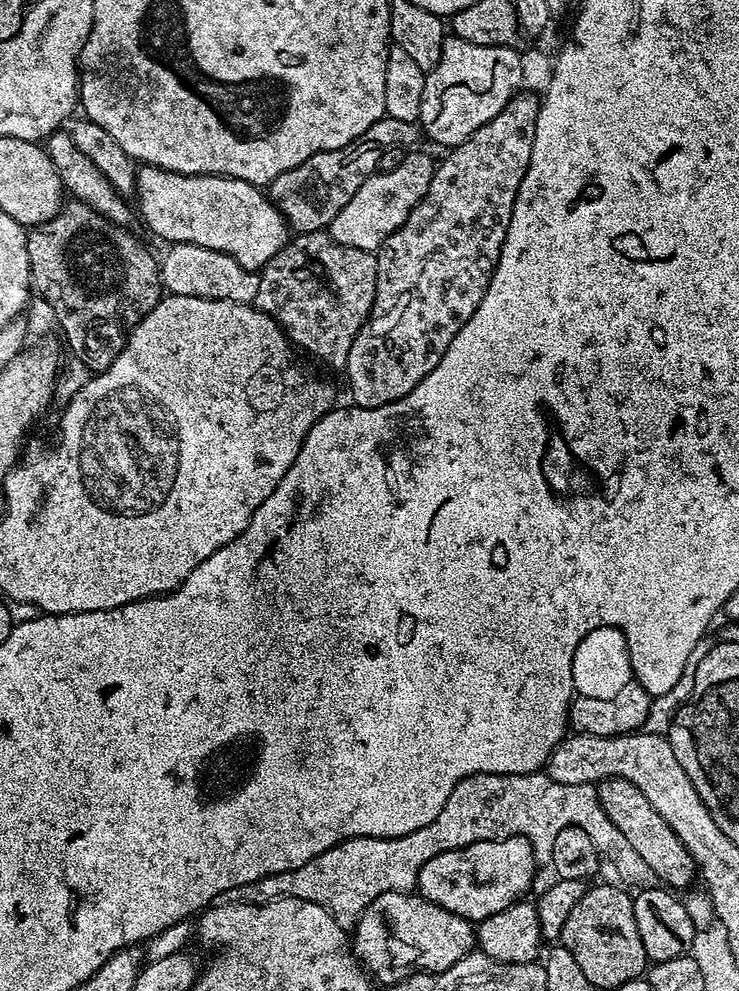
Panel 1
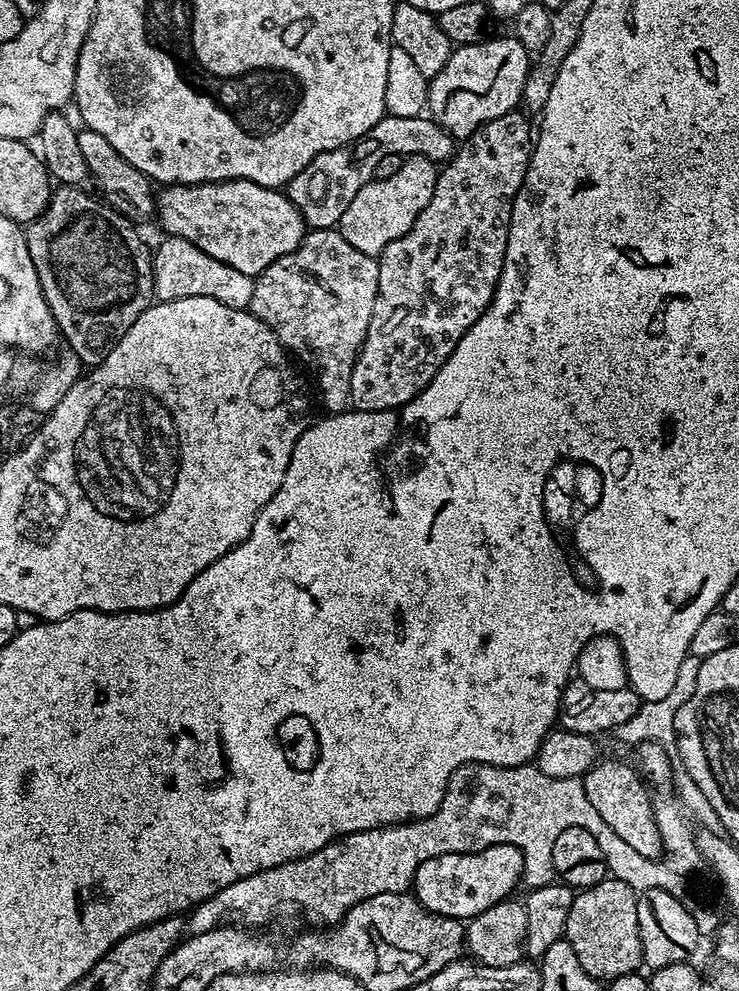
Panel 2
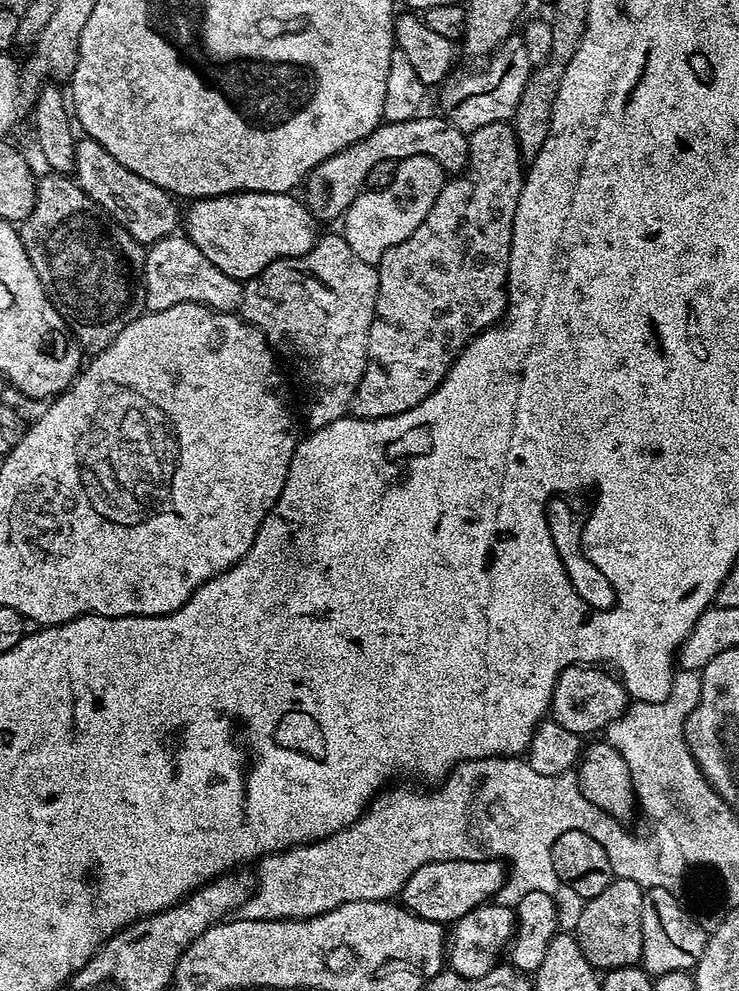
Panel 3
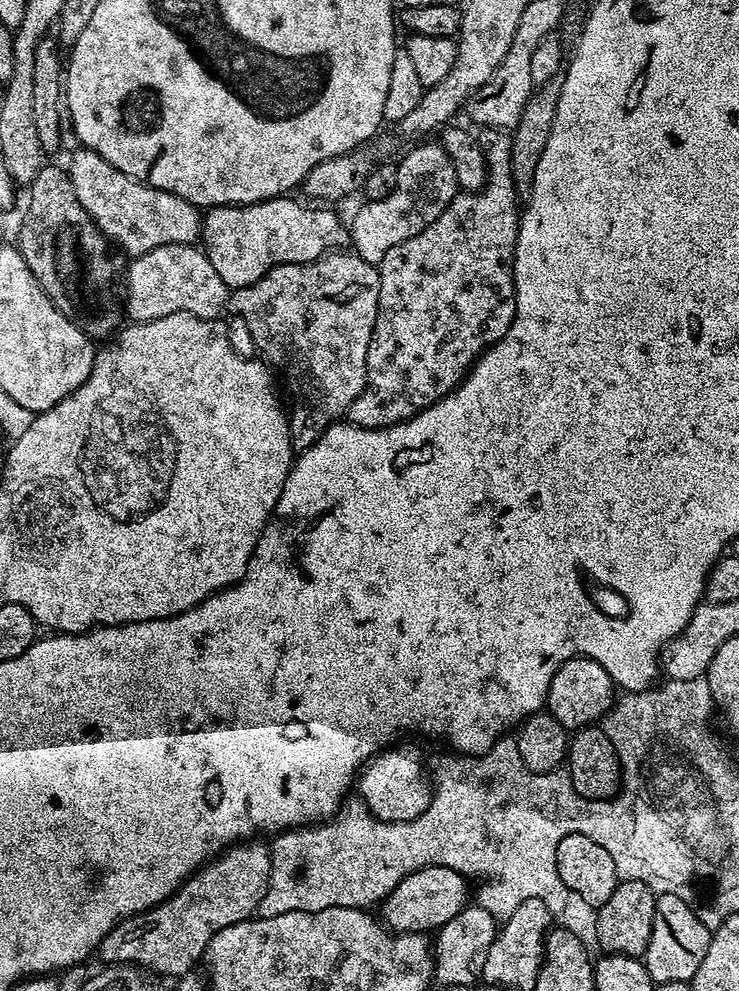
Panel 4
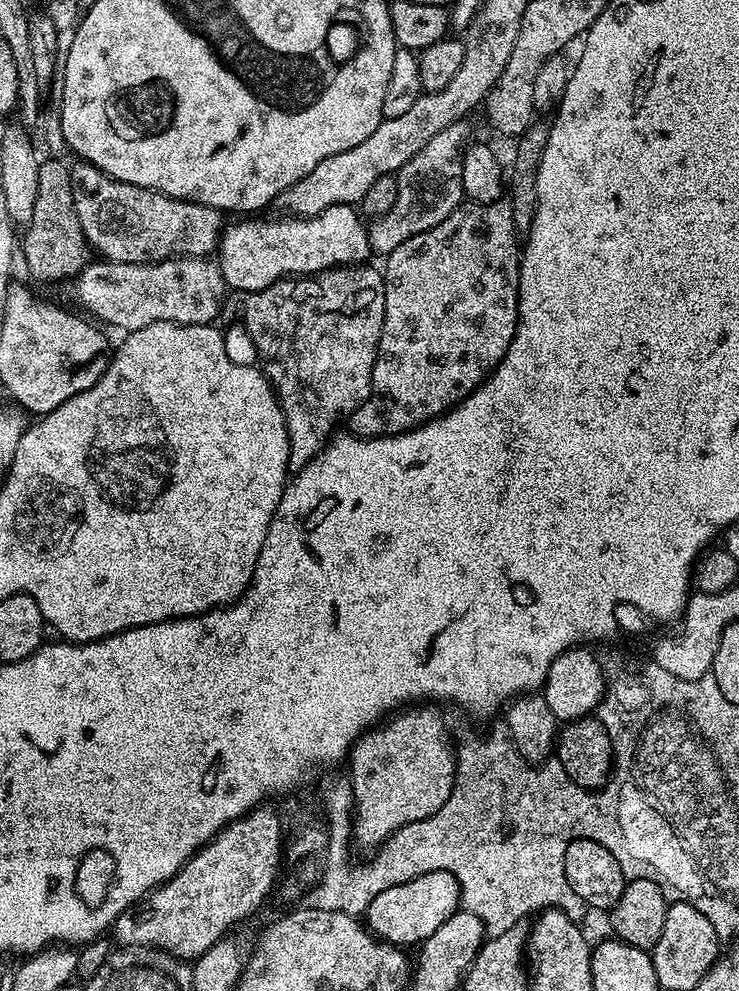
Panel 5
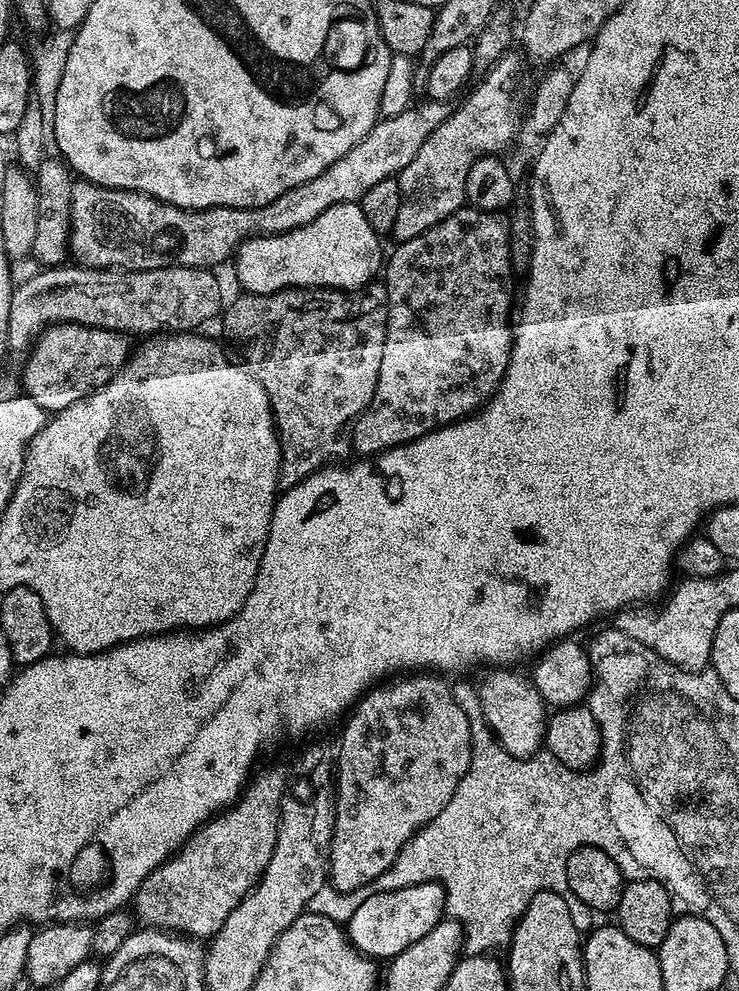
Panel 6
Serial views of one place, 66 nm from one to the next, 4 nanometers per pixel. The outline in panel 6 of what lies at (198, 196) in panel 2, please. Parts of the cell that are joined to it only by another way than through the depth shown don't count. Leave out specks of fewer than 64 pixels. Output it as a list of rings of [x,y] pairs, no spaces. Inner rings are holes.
[[[359,203],[335,204],[314,222],[273,236],[252,236],[234,253],[236,280],[245,293],[274,294],[284,288],[334,288],[349,294],[377,279],[382,268],[381,237],[366,222]]]

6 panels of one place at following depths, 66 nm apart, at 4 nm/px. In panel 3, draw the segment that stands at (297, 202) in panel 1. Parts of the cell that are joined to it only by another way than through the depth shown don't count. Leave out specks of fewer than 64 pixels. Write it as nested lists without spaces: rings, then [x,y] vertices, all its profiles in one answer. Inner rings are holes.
[[[418,114],[406,122],[381,122],[366,138],[348,145],[338,154],[326,158],[314,170],[310,170],[302,185],[304,205],[312,211],[317,221],[339,221],[347,212],[354,198],[368,183],[368,175],[377,162],[397,162],[415,156],[429,156],[442,166],[445,173],[459,174],[468,164],[468,136],[443,115]]]

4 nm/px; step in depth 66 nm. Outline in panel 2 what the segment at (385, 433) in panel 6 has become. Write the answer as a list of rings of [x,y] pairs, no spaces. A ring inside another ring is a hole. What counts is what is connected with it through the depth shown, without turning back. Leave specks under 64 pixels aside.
[[[513,110],[463,137],[451,160],[439,169],[434,198],[426,202],[426,210],[418,214],[414,226],[410,226],[402,238],[390,242],[390,246],[380,251],[378,298],[374,302],[374,314],[364,344],[354,362],[354,374],[350,374],[348,399],[355,411],[381,412],[400,408],[413,400],[432,383],[434,374],[438,374],[446,358],[450,358],[462,334],[466,334],[487,310],[502,274],[514,198],[532,159],[534,124],[527,118],[523,111]]]

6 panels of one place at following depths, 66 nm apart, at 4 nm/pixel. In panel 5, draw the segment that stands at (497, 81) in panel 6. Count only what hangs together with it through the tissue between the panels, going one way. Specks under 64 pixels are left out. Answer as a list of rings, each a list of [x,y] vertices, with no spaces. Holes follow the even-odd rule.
[[[461,122],[442,130],[442,134],[434,134],[406,166],[395,173],[398,182],[398,198],[390,210],[375,217],[367,225],[368,247],[373,253],[387,254],[393,252],[406,238],[414,238],[414,234],[422,234],[438,222],[442,222],[453,210],[460,207],[465,199],[462,186],[462,158],[464,149],[469,143],[467,123]]]

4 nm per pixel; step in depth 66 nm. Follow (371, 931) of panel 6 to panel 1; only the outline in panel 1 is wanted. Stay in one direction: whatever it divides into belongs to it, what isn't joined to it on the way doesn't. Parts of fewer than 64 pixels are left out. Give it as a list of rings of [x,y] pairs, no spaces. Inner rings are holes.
[[[511,836],[501,840],[479,840],[465,848],[455,848],[438,854],[422,866],[416,888],[424,899],[479,922],[498,914],[521,899],[532,884],[538,865],[532,853],[532,843],[525,836]]]

